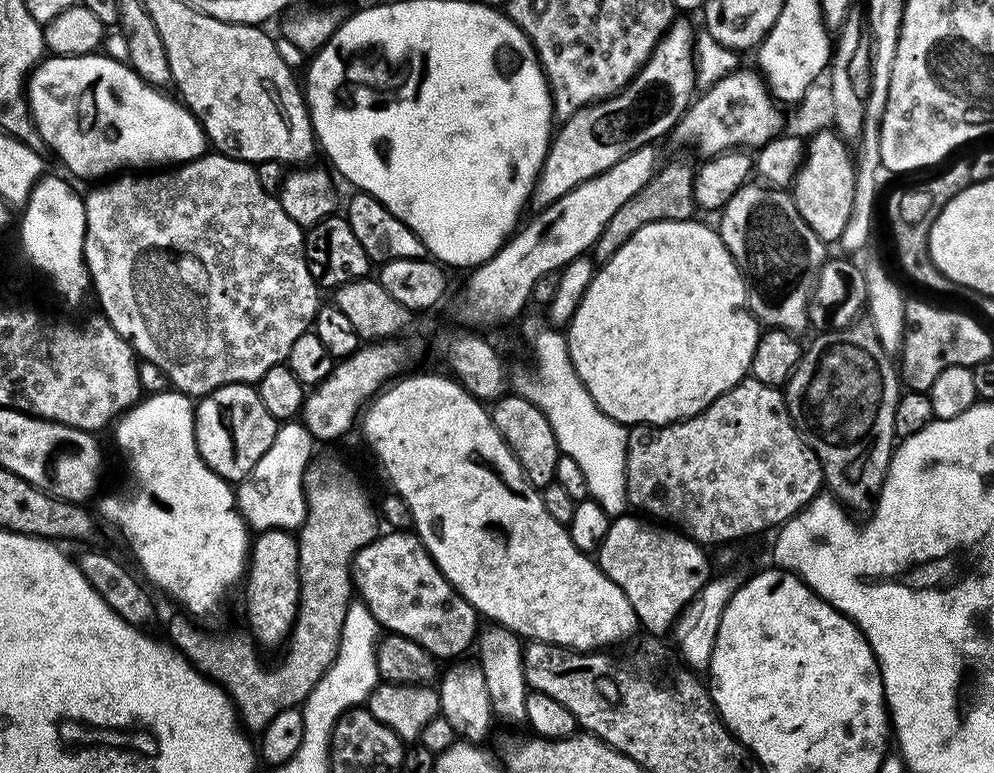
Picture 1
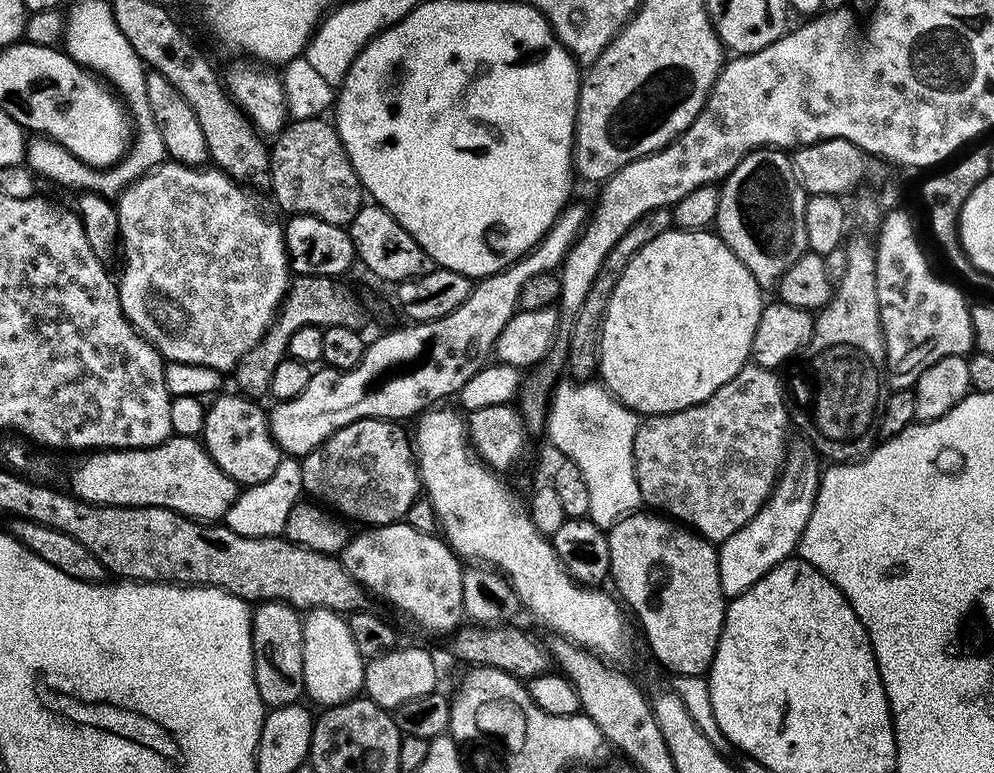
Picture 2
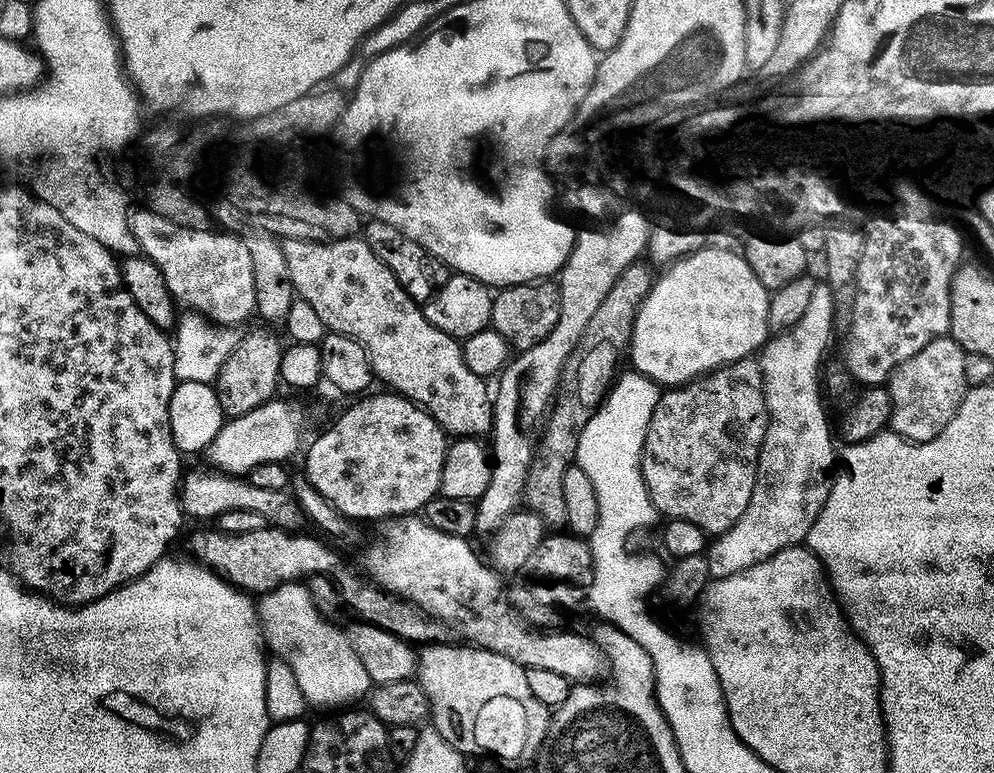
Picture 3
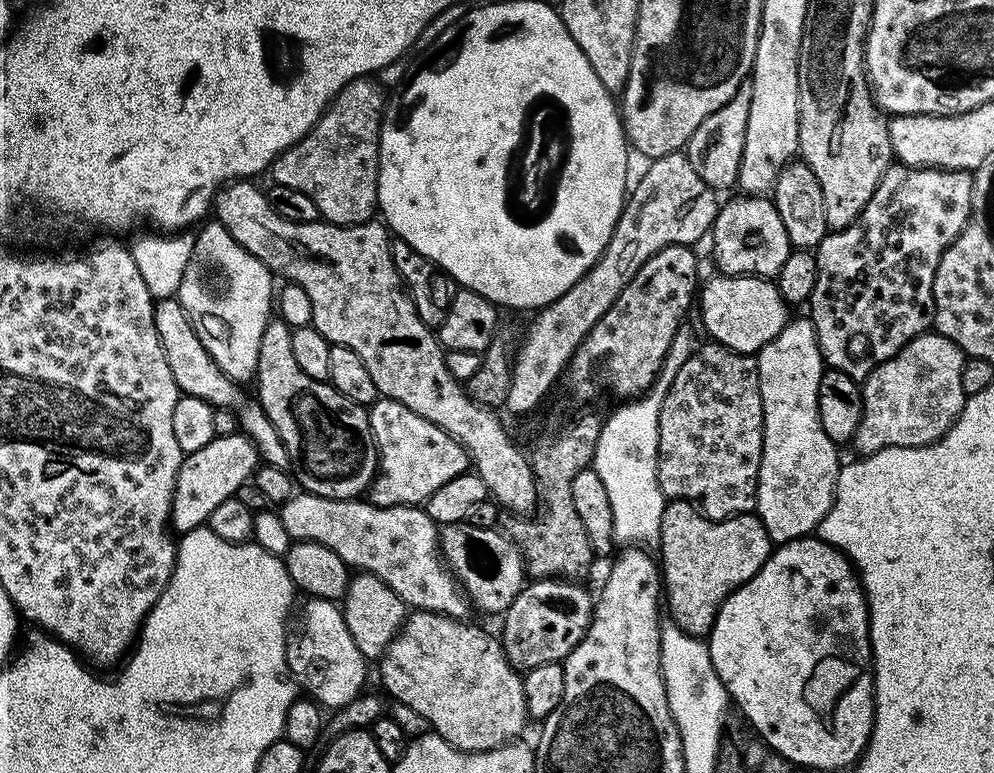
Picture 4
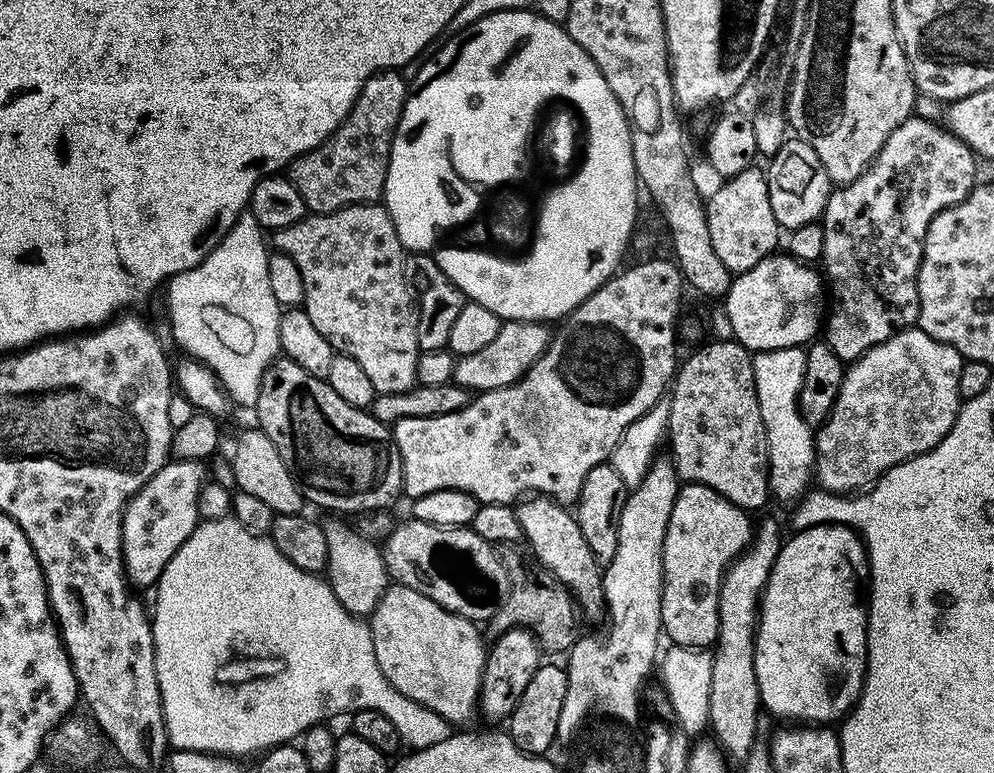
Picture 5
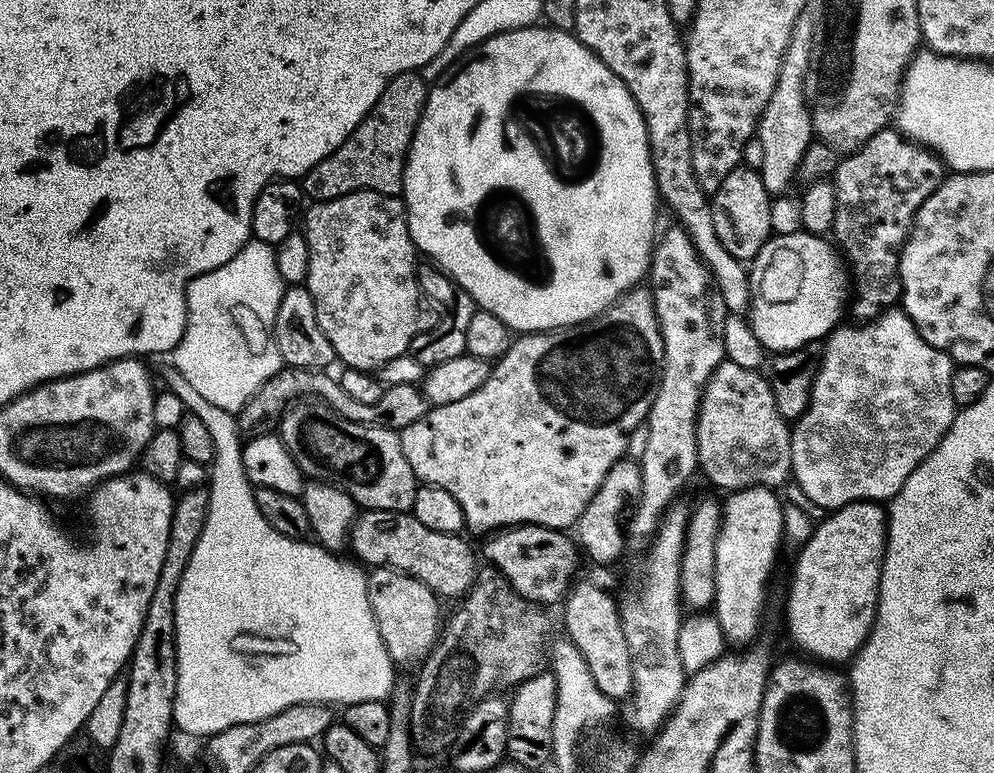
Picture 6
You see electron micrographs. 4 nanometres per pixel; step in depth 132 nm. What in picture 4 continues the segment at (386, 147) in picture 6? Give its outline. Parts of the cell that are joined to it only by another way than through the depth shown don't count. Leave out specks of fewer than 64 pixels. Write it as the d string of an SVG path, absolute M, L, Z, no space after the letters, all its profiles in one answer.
M373 77L351 80L335 96L323 115L311 130L294 146L277 156L270 166L275 184L301 190L314 202L325 223L336 225L358 225L373 219L377 213L377 174L379 172L379 135L374 133L373 124L382 118L382 92Z

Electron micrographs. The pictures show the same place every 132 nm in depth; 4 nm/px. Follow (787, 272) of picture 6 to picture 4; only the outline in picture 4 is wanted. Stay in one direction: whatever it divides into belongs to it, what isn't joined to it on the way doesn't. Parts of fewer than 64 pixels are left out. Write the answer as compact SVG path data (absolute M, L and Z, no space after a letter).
M717 274L708 283L705 283L698 292L698 308L700 304L700 316L704 319L702 328L705 333L709 332L711 339L717 344L724 344L735 352L746 352L749 354L759 353L765 348L789 323L789 305L784 303L780 291L771 279L759 276L726 276Z

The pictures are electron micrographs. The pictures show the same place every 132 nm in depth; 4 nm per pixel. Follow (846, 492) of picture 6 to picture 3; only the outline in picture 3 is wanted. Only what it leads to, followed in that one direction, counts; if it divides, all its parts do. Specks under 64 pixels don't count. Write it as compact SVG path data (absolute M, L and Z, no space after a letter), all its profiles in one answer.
M951 335L940 336L930 346L922 346L914 358L906 358L897 366L886 385L892 403L891 431L913 444L921 444L938 438L946 430L969 389L964 355L964 347Z

